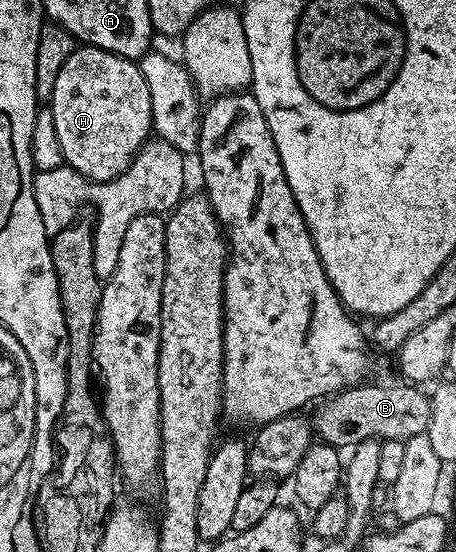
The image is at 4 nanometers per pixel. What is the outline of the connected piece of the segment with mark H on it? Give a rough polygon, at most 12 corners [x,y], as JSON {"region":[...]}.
{"region":[[78,46],[48,101],[65,167],[103,184],[153,125],[133,60]]}

